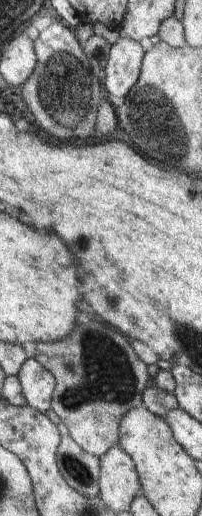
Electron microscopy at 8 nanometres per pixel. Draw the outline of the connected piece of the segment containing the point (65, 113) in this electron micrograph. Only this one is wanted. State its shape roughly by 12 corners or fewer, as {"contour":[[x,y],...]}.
{"contour":[[59,19],[33,41],[21,85],[36,129],[62,143],[96,131],[102,88]]}

